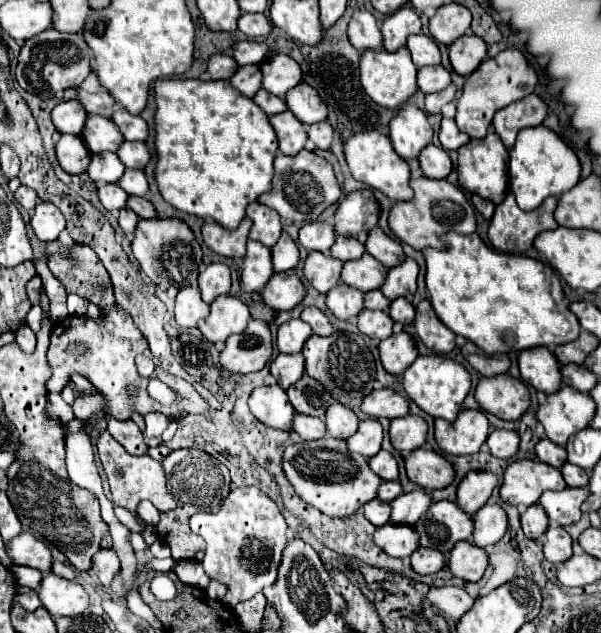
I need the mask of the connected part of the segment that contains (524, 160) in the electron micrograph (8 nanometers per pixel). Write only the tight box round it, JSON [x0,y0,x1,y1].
[510,126,580,210]

